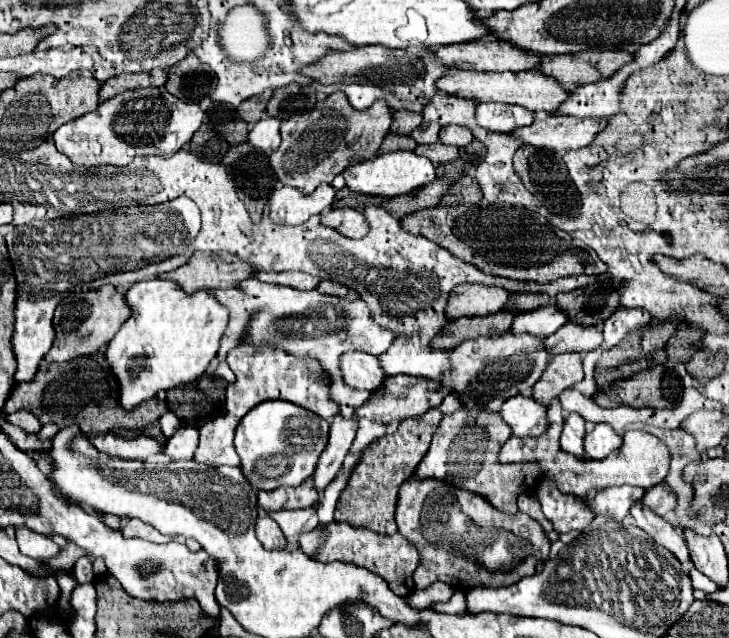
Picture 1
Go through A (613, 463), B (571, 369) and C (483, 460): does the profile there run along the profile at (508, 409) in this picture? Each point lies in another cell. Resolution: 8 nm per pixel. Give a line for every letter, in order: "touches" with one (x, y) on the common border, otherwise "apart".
A: touches (538, 435)
B: touches (538, 401)
C: touches (505, 423)

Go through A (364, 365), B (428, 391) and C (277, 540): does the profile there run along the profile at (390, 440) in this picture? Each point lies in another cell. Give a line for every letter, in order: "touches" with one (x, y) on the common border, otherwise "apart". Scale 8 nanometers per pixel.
A: apart
B: touches (420, 415)
C: apart

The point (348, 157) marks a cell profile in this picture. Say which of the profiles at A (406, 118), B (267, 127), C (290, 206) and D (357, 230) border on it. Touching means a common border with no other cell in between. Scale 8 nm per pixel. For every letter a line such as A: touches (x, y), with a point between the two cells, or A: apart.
A: touches (391, 122)
B: touches (280, 139)
C: touches (302, 191)
D: apart

